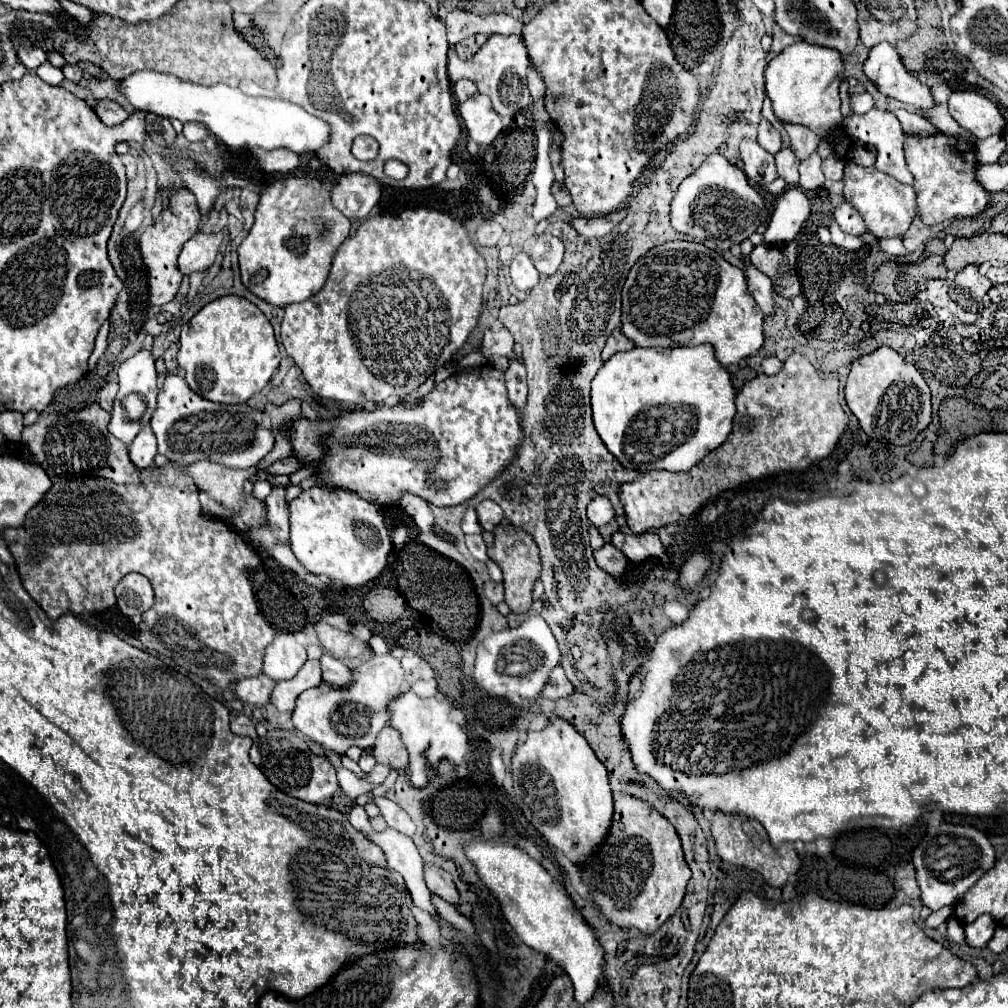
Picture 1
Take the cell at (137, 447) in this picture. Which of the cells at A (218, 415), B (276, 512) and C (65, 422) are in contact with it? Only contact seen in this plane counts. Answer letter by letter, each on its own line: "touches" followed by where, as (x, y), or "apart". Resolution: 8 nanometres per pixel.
A: touches (155, 437)
B: apart
C: touches (134, 463)

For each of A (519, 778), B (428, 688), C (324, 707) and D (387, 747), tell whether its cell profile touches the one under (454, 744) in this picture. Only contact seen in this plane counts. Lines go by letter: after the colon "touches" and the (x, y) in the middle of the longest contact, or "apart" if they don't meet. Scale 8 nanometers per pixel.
A: apart
B: touches (420, 696)
C: touches (390, 704)
D: touches (402, 743)

